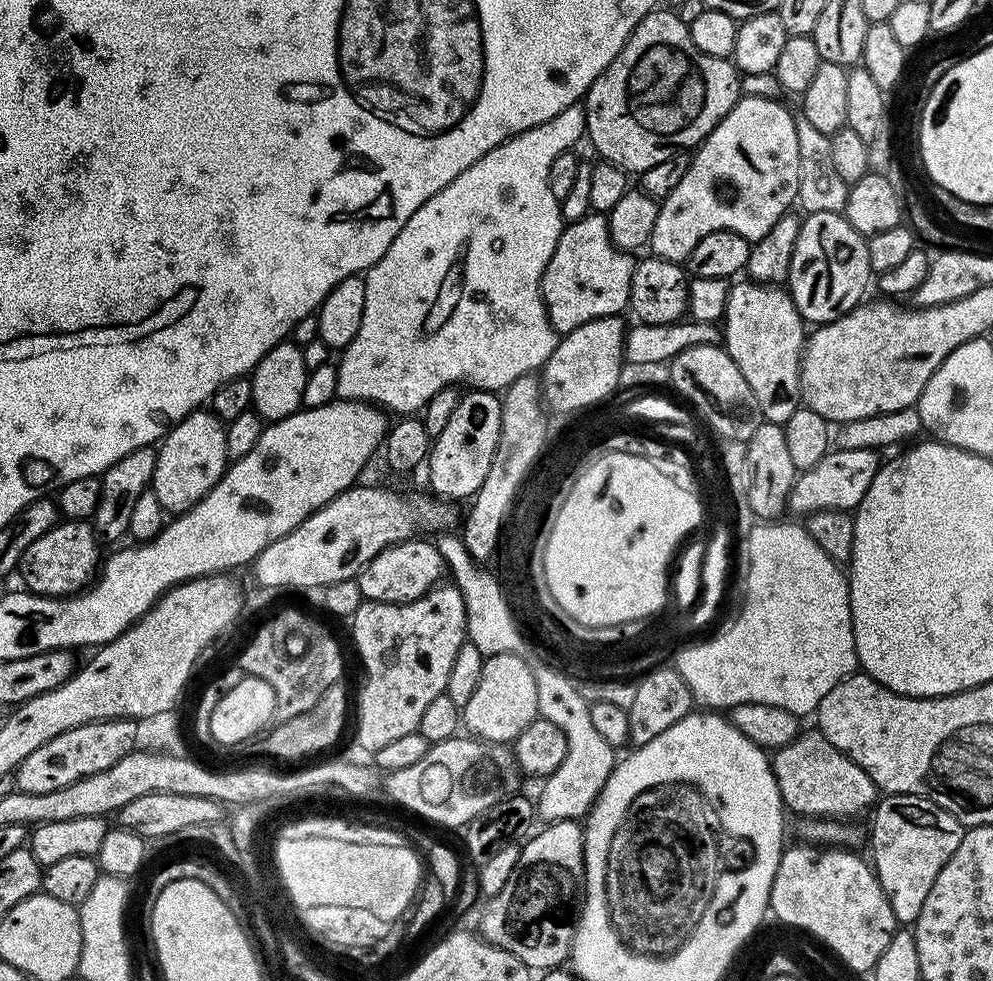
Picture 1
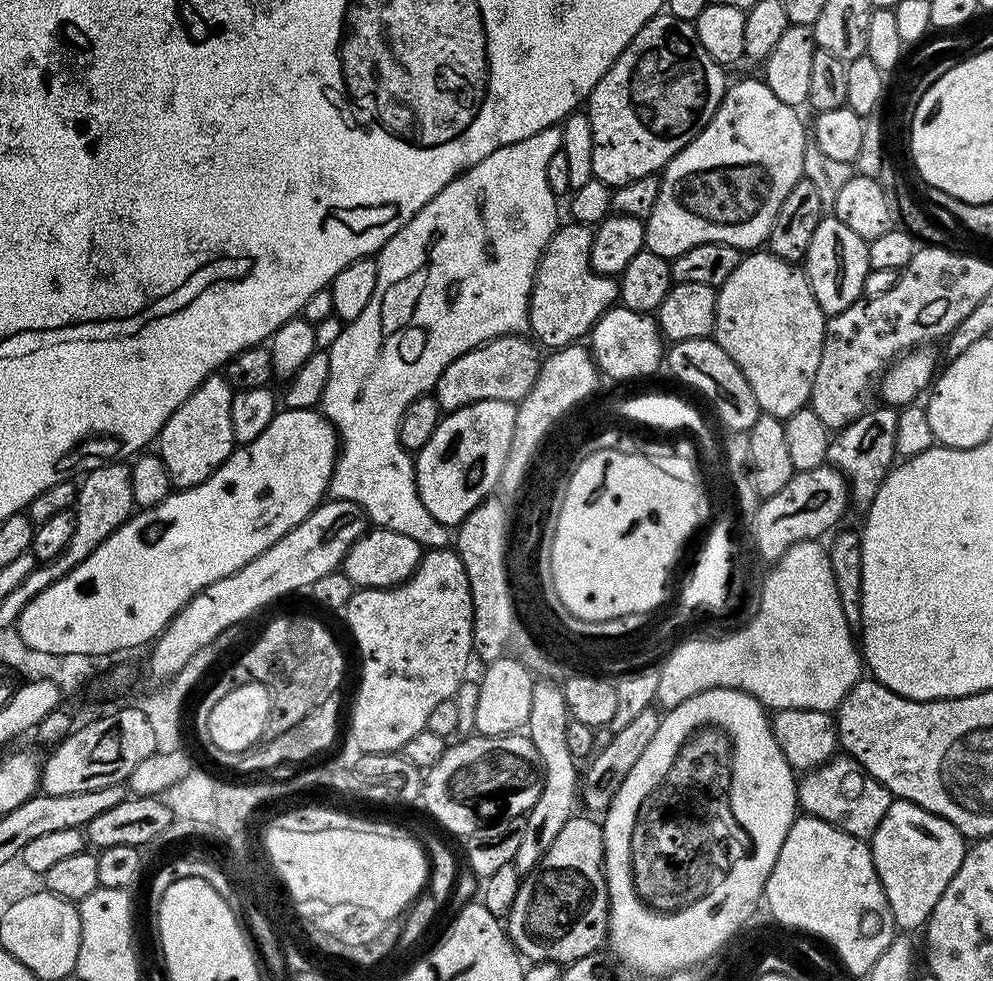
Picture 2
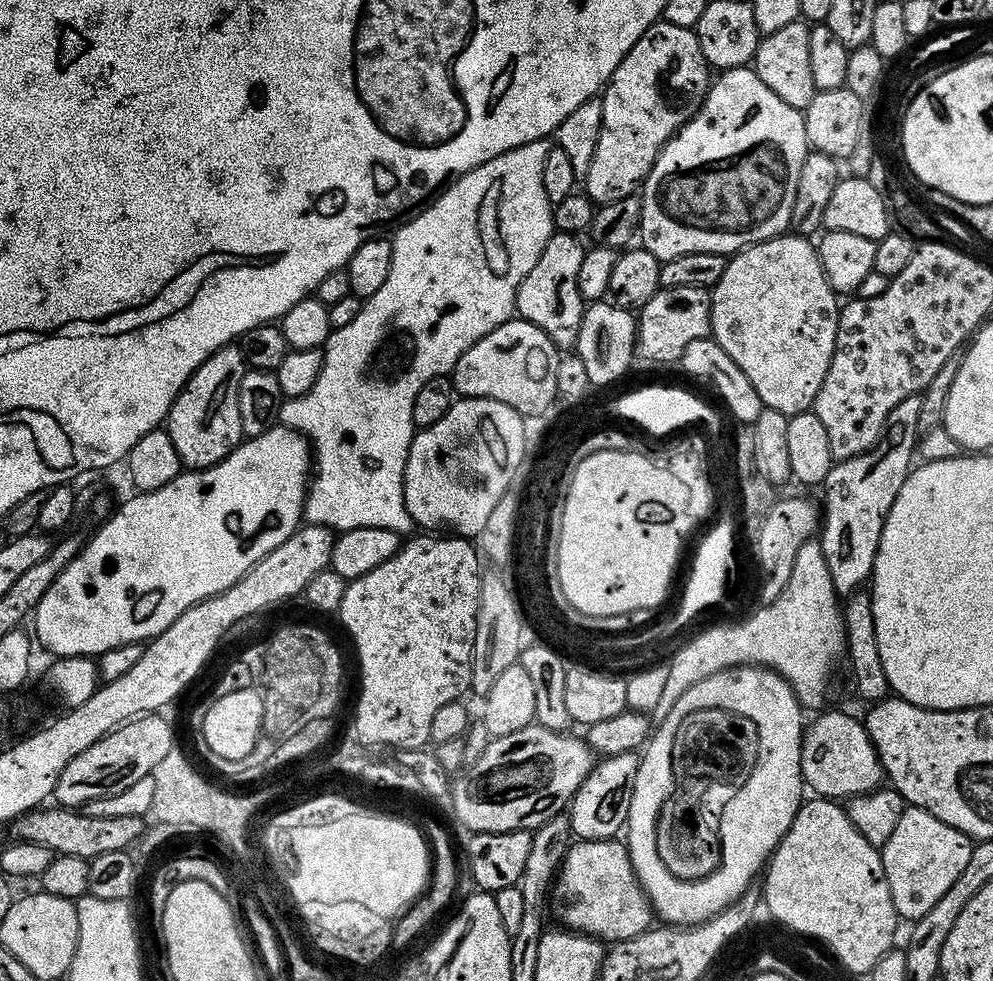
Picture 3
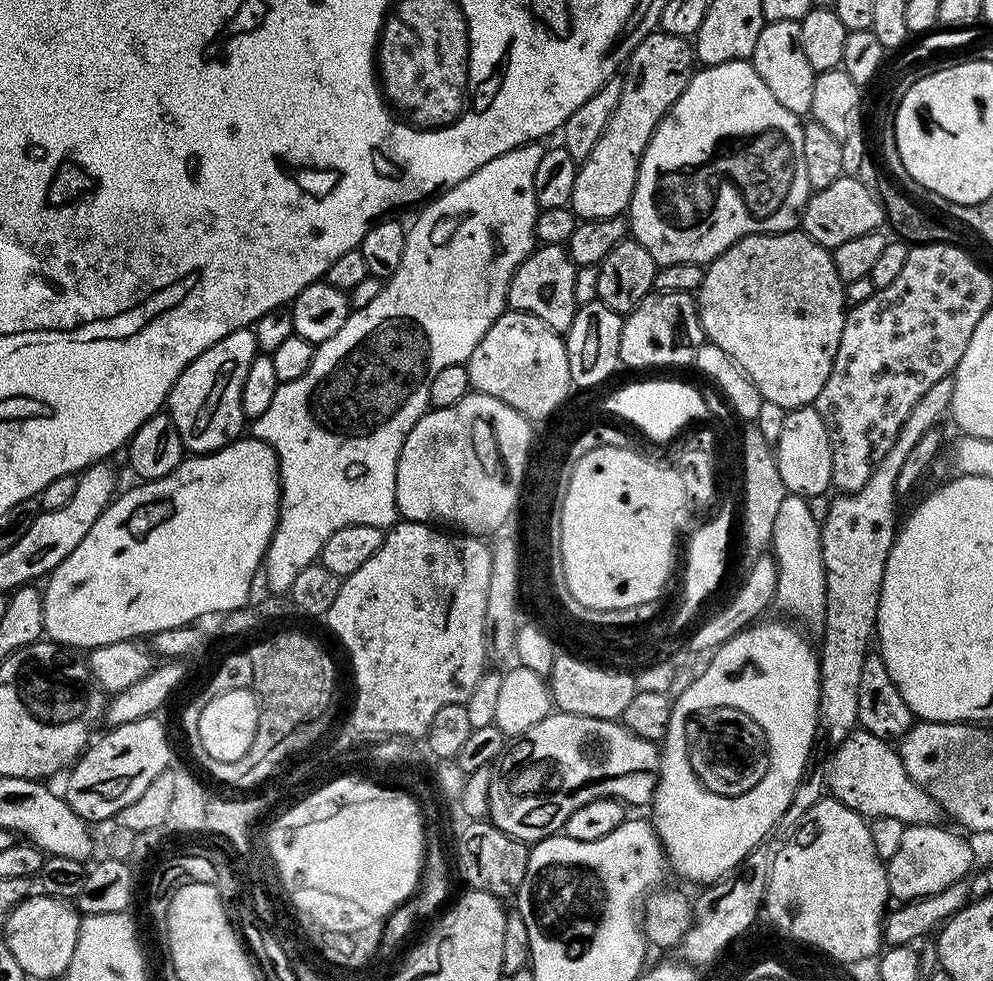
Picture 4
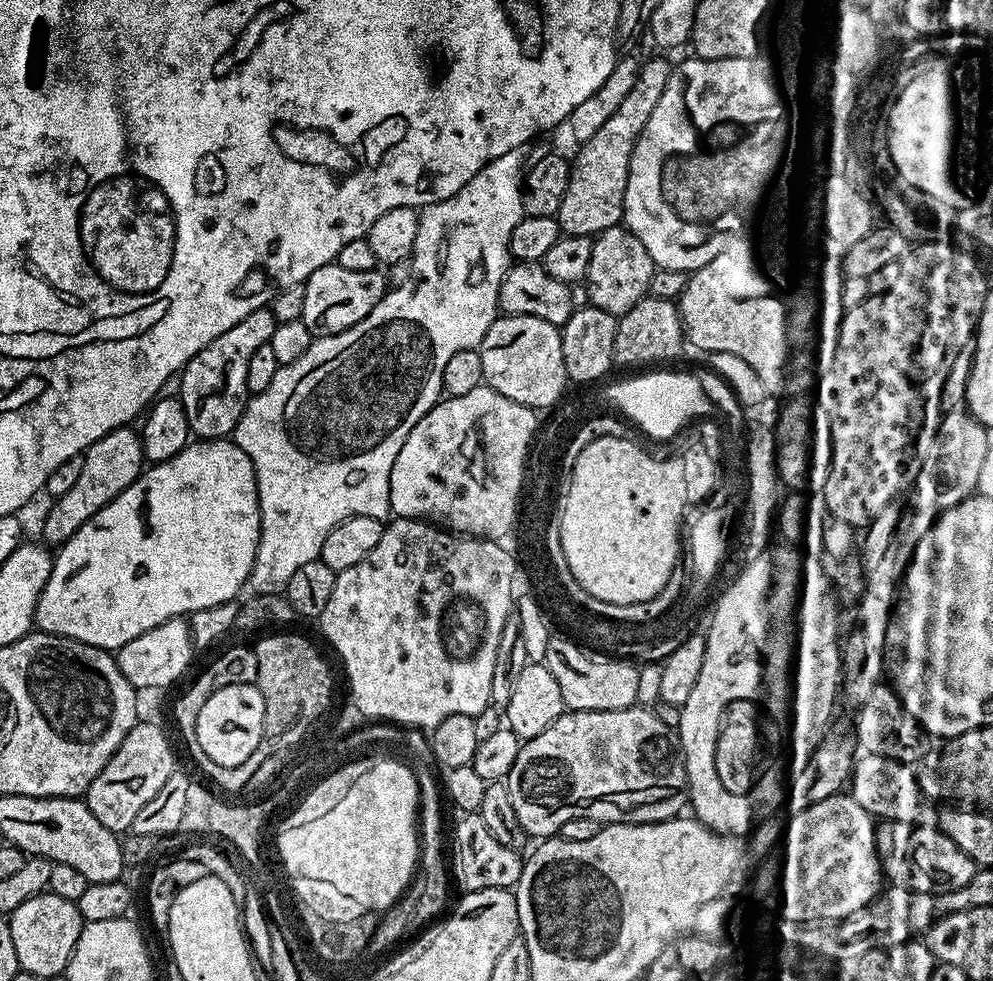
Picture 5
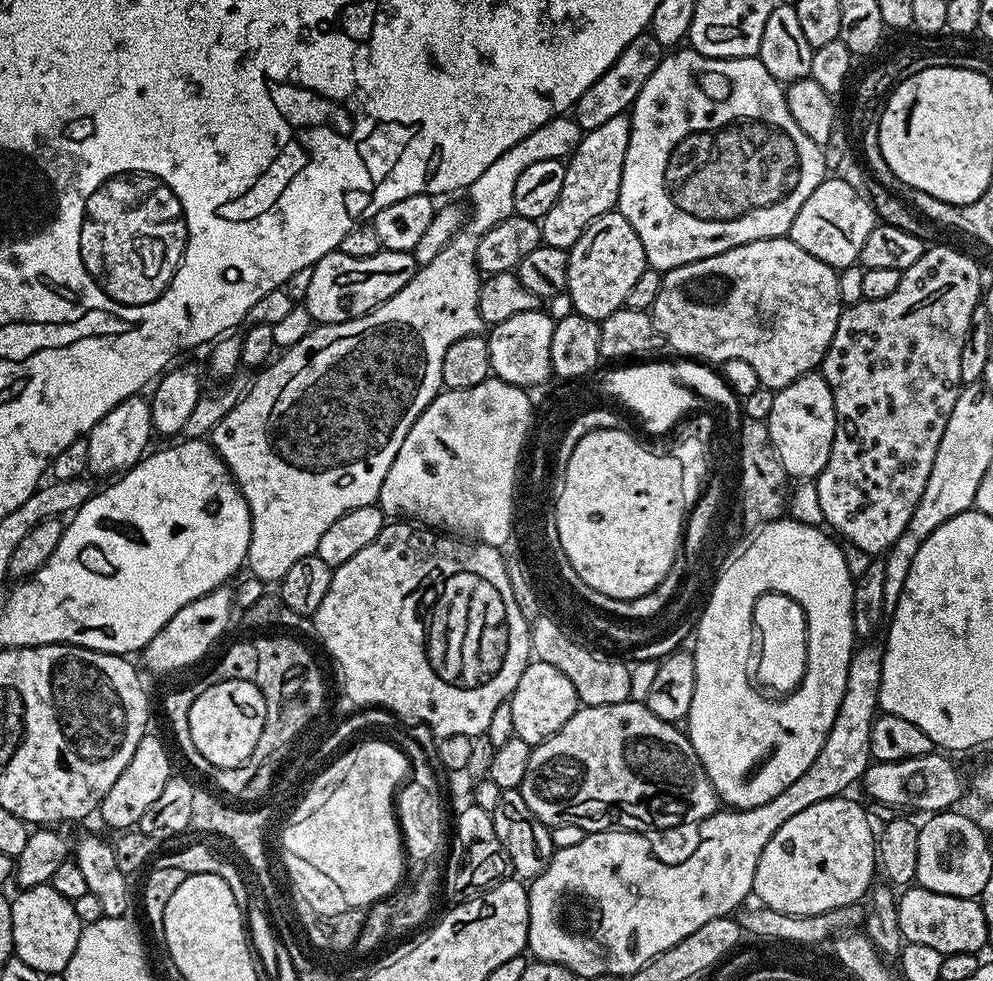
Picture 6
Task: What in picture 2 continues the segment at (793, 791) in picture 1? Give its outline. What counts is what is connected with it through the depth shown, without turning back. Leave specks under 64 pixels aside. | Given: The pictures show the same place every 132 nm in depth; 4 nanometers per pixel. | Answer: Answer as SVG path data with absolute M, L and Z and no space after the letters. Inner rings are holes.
M837 754L822 766L803 773L799 777L796 785L796 799L801 813L818 818L822 822L830 822L830 826L856 836L862 841L867 841L874 834L874 830L878 830L878 822L886 818L886 810L890 810L894 797L890 790L886 790L886 786L882 786L882 782L869 776L857 760L847 754Z

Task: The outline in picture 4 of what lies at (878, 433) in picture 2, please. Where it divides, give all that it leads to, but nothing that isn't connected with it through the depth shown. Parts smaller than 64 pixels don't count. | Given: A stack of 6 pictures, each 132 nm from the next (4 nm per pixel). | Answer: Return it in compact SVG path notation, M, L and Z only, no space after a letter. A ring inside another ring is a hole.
M952 376L934 382L922 398L918 398L910 418L902 422L902 430L894 446L878 462L870 474L870 482L857 492L837 495L836 501L822 516L820 541L822 542L822 562L826 570L826 606L824 622L818 643L820 662L820 697L818 698L818 718L816 719L815 755L831 757L850 733L857 731L858 689L862 678L862 662L866 662L870 645L873 643L880 605L882 578L886 574L886 558L896 540L898 519L896 520L896 499L898 493L898 470L906 462L906 454L914 450L918 438L937 427L943 416L949 415L954 398Z

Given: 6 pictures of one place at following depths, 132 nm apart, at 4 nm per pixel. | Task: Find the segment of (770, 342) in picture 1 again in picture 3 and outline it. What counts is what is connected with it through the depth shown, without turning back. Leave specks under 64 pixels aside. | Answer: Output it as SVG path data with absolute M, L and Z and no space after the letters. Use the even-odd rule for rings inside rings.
M781 234L772 240L741 248L728 260L722 278L710 292L711 335L716 344L722 346L738 370L750 378L764 407L778 410L788 417L807 412L815 405L822 378L826 378L826 370L830 370L841 309L841 305L836 304L838 293L832 289L822 270L817 245L808 240L811 239L800 234Z

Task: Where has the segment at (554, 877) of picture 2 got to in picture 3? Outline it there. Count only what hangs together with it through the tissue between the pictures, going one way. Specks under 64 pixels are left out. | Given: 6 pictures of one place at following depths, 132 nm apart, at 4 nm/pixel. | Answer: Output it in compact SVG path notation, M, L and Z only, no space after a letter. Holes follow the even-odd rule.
M623 839L611 840L576 840L569 847L564 859L560 862L560 870L550 889L550 912L561 920L565 929L593 937L601 942L629 940L641 936L654 924L652 905L644 887L638 882L634 866L630 862L627 843Z

